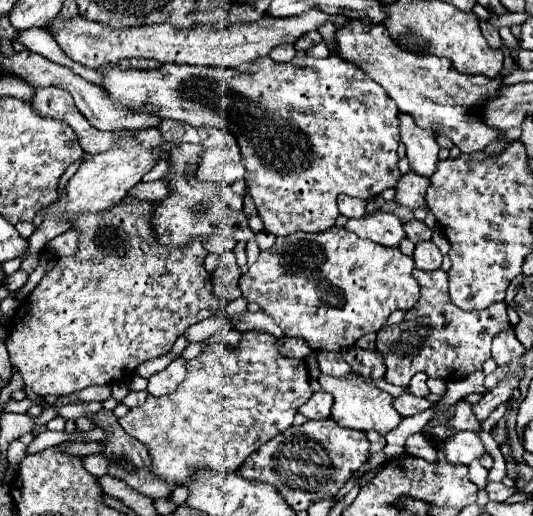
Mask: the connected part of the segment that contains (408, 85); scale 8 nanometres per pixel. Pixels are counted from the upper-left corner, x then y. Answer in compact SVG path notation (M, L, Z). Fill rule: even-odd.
M370 18L352 20L336 28L336 52L342 60L358 64L366 76L378 82L386 94L396 102L402 114L414 118L420 128L430 128L436 134L448 136L464 154L484 150L486 144L498 140L502 132L488 128L474 108L496 96L502 88L500 76L490 80L486 76L468 76L454 70L452 62L438 56L418 56L402 50L386 32L384 24L374 24Z

